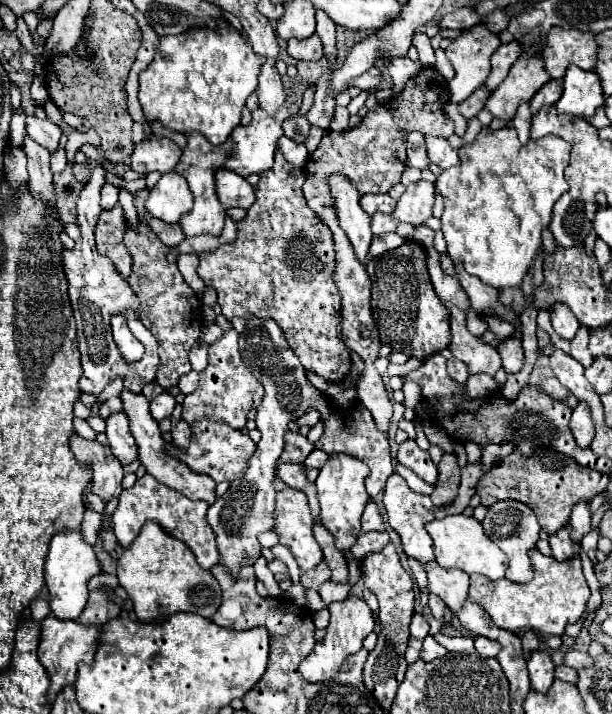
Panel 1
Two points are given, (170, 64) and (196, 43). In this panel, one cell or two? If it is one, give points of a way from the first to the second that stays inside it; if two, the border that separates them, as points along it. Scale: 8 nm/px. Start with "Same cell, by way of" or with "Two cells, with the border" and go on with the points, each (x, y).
Same cell, by way of (172, 67)

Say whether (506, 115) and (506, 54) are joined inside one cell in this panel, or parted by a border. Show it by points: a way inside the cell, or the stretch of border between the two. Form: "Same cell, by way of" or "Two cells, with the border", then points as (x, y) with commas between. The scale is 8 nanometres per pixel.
Two cells, with the border (491, 92), (497, 89), (497, 87), (505, 80), (505, 77), (507, 77), (507, 75), (509, 74), (511, 67), (519, 60)

